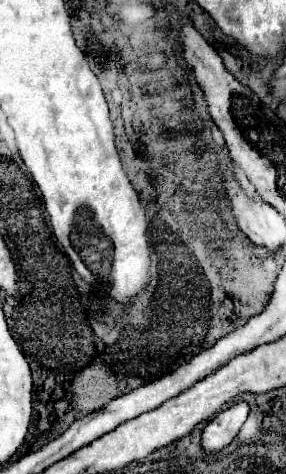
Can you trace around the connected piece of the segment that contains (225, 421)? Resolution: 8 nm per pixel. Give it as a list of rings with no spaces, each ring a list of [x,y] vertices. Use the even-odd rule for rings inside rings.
[[[236,402],[216,414],[216,418],[212,418],[202,430],[202,448],[222,450],[224,446],[228,446],[248,418],[248,412],[250,408],[246,402]]]

